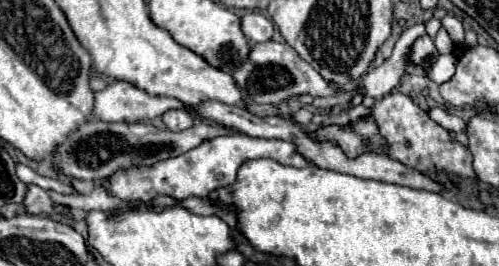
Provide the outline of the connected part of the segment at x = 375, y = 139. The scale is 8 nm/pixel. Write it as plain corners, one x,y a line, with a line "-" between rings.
371,115
359,117
357,121
347,125
323,125
309,133
321,143
329,141
339,145
349,159
359,157
363,153
381,153
387,145
385,137
379,133
379,125

